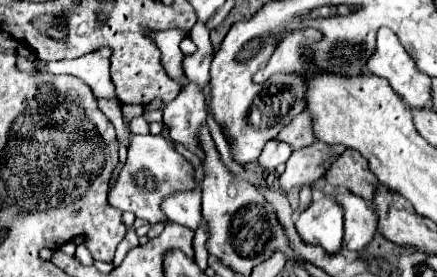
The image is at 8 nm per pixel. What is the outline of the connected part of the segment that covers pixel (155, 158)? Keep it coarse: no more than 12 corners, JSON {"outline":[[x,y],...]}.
{"outline":[[134,135],[112,207],[166,223],[164,197],[194,189],[166,135]]}

